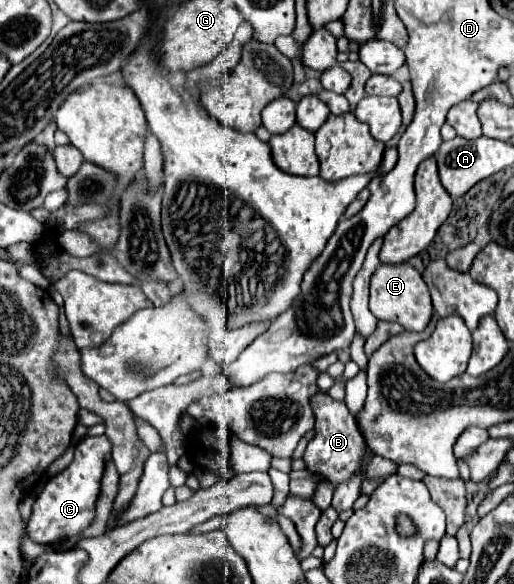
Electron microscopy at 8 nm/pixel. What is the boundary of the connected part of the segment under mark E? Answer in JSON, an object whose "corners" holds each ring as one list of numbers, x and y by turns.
{"corners":[[409,263,399,265,379,265,379,269,371,277,371,293,369,293,369,309,381,321,395,321,403,325,407,331,423,331,433,315,429,289]]}

